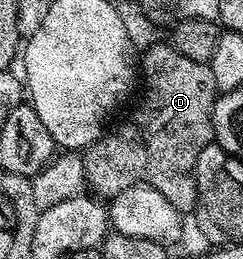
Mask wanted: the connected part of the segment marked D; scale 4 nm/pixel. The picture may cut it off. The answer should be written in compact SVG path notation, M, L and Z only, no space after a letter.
M166 43L152 45L145 51L144 58L138 61L138 73L142 83L144 79L144 94L136 110L113 133L105 132L83 150L83 180L93 194L104 199L117 197L131 185L152 185L172 201L175 209L195 210L196 182L192 168L200 150L214 137L212 107L218 90L212 81L211 68L188 59L172 43Z

